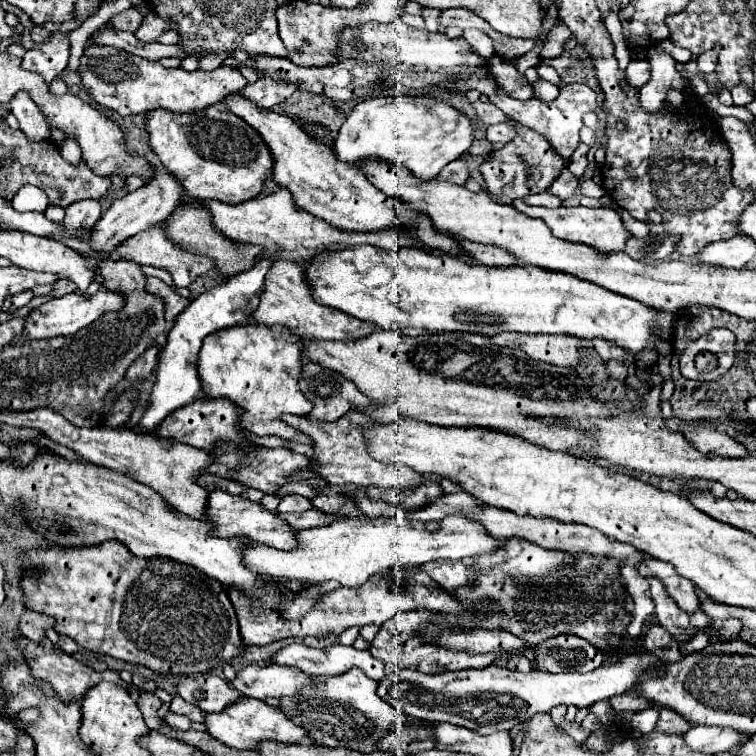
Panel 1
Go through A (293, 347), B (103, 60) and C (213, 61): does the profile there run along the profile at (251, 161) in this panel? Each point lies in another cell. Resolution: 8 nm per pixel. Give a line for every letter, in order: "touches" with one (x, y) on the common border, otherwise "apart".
A: apart
B: touches (182, 113)
C: apart

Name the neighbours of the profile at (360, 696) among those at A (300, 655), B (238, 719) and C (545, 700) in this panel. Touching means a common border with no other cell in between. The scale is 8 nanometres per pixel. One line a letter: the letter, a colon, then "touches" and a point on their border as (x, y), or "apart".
A: touches (349, 670)
B: touches (295, 723)
C: touches (389, 702)

